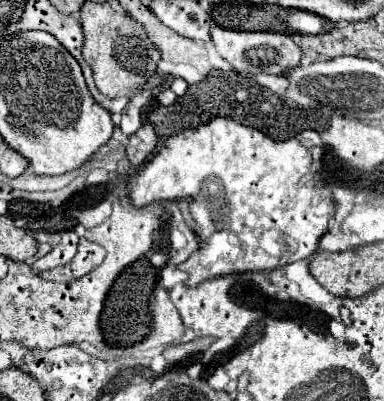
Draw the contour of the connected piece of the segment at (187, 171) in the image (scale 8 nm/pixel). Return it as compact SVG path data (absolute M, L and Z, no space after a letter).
M215 118L197 130L185 130L169 136L165 146L145 162L129 178L129 196L133 206L141 208L159 198L189 198L191 214L199 224L201 246L187 262L177 268L187 272L185 286L197 286L203 280L223 274L247 270L275 270L287 262L305 260L315 254L319 238L327 232L333 218L335 204L331 192L307 190L299 184L301 174L311 166L311 152L295 138L275 142L257 128L233 122L229 118Z

